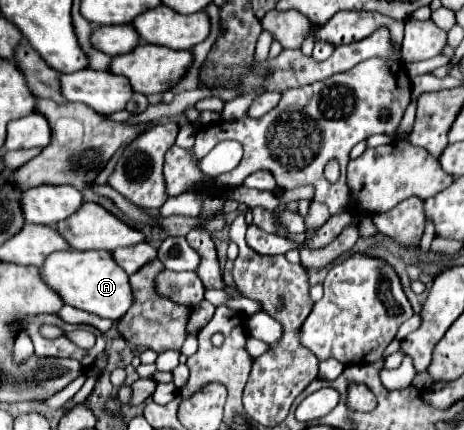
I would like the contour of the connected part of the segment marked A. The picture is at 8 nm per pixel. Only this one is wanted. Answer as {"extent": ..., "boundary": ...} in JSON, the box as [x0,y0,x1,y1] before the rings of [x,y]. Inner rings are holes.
{"extent":[40,251,132,319],"boundary":[[[54,251],[46,257],[40,277],[60,295],[64,305],[72,305],[106,319],[120,319],[132,305],[128,275],[114,263],[114,259],[110,259],[110,251]]]}

